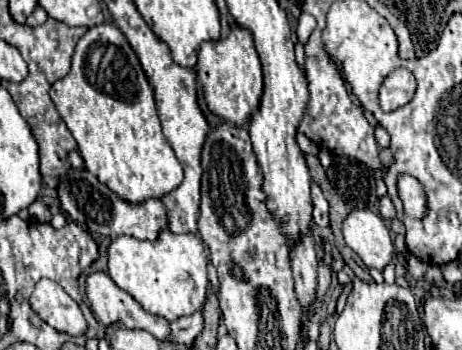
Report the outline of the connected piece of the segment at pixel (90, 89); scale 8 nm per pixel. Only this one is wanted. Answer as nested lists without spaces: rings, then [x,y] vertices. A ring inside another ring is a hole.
[[[102,23],[82,35],[70,73],[52,85],[50,97],[74,135],[86,169],[122,199],[162,197],[182,183],[182,167],[162,135],[152,87],[116,25]]]

